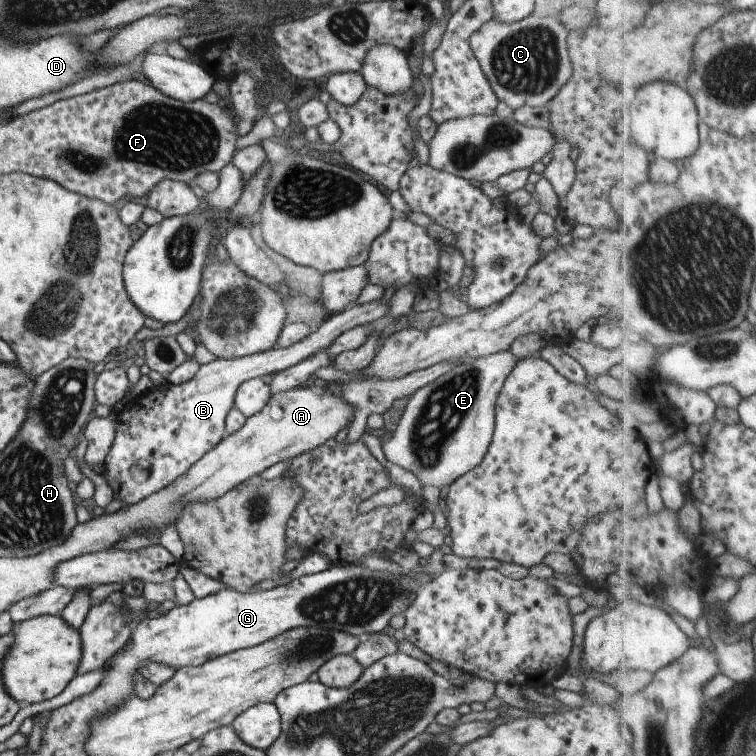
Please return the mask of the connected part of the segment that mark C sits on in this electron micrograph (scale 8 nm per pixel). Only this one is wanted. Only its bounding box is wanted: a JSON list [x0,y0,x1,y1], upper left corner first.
[470,15,572,111]

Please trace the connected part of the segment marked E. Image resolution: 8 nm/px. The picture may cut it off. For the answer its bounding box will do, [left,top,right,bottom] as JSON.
[383,350,520,490]

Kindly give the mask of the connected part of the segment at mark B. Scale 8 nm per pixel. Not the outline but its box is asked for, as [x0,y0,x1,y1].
[103,298,391,506]

